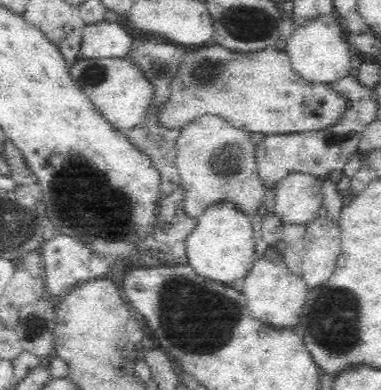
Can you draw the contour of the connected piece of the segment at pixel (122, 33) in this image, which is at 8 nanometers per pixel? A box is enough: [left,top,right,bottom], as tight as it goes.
[83,19,134,60]

